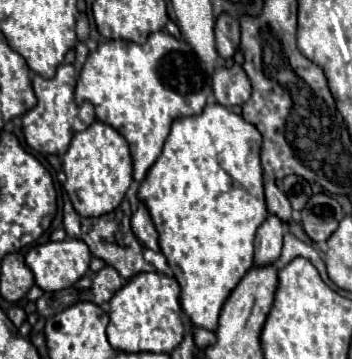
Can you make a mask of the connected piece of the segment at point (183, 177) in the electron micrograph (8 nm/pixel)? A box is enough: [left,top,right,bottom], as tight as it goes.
[137,103,269,329]

